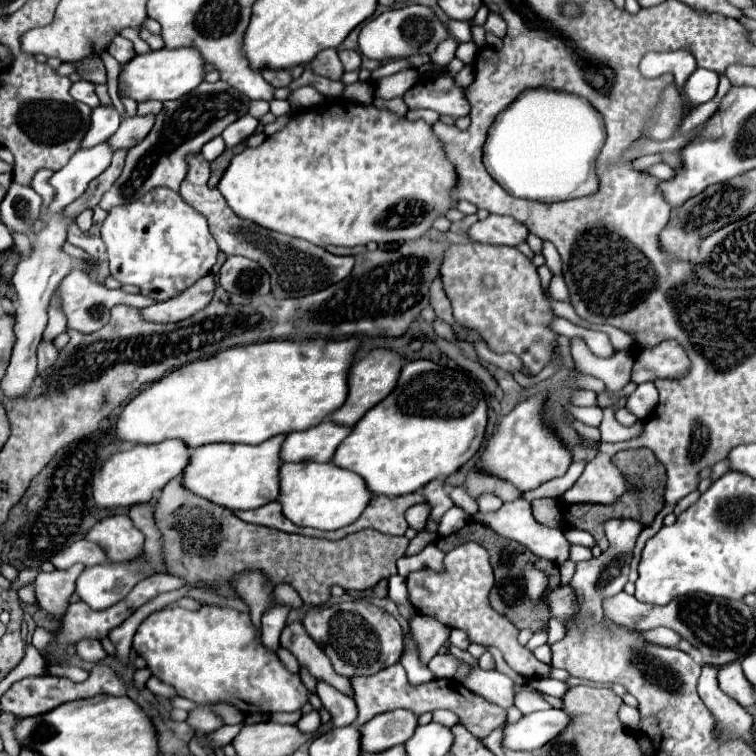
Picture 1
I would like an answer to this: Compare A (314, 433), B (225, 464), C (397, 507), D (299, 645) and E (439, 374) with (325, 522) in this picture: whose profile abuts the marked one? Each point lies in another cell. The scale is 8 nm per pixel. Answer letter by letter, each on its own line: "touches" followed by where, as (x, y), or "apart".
A: touches (307, 461)
B: touches (279, 481)
C: touches (358, 517)
D: apart
E: touches (355, 473)

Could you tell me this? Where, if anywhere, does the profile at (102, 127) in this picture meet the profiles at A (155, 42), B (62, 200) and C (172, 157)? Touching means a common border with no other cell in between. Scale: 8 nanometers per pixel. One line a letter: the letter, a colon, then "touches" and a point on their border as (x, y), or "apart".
A: apart
B: touches (93, 145)
C: apart

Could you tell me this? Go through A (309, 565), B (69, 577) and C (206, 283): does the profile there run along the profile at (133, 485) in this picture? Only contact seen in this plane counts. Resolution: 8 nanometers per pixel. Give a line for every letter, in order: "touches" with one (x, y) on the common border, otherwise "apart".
A: touches (169, 481)
B: apart
C: apart

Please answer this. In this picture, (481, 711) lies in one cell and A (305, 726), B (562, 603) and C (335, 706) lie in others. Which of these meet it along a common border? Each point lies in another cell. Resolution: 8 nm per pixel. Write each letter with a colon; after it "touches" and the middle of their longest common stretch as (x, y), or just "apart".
A: apart
B: apart
C: touches (356, 709)

